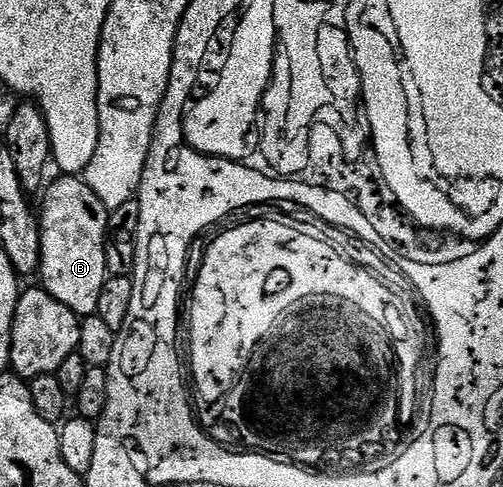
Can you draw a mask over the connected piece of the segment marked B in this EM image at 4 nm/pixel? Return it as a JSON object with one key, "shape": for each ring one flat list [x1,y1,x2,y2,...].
{"shape":[[58,177,58,180,48,187,45,188,46,196,42,199,42,211,40,207,38,215,40,286,49,295,56,297,60,305,72,309,74,315,93,315,100,305,100,289,104,289,108,278,108,208,98,200,93,189,81,178]]}

